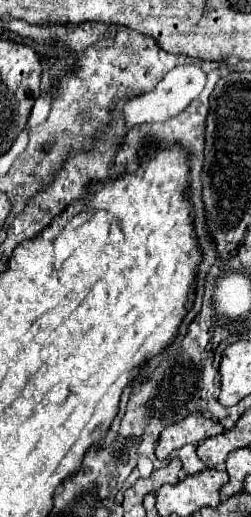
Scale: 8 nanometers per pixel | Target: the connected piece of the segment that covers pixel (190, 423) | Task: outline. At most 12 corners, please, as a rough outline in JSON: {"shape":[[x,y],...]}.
{"shape":[[191,414],[167,426],[155,448],[157,460],[185,444],[199,444],[225,428]]}

